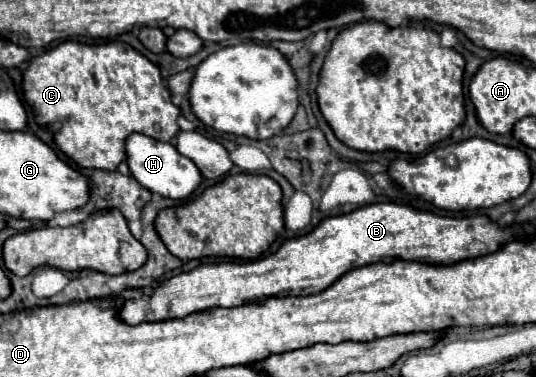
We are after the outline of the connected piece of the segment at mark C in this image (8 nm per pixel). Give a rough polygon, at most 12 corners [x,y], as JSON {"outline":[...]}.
{"outline":[[67,40],[21,90],[79,168],[117,170],[133,132],[171,142],[159,68]]}

